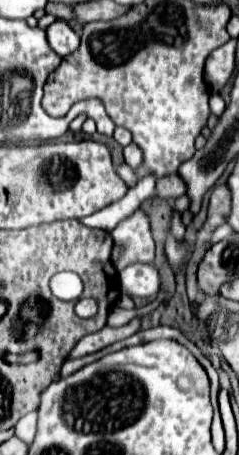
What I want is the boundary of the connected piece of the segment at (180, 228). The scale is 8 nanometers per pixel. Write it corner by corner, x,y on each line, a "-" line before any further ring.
174,209
171,225
171,233
173,233
175,239
179,239
179,241
183,239
186,232
186,227
182,223
181,214
176,212

